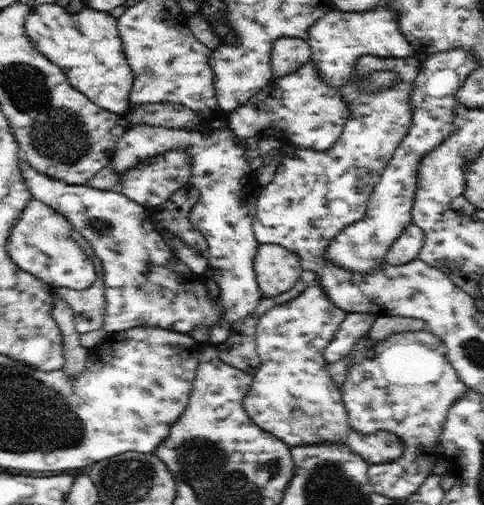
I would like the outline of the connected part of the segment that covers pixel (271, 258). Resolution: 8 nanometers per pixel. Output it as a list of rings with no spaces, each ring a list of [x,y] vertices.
[[[275,244],[258,245],[253,268],[264,297],[274,297],[290,290],[303,274],[298,258]]]

